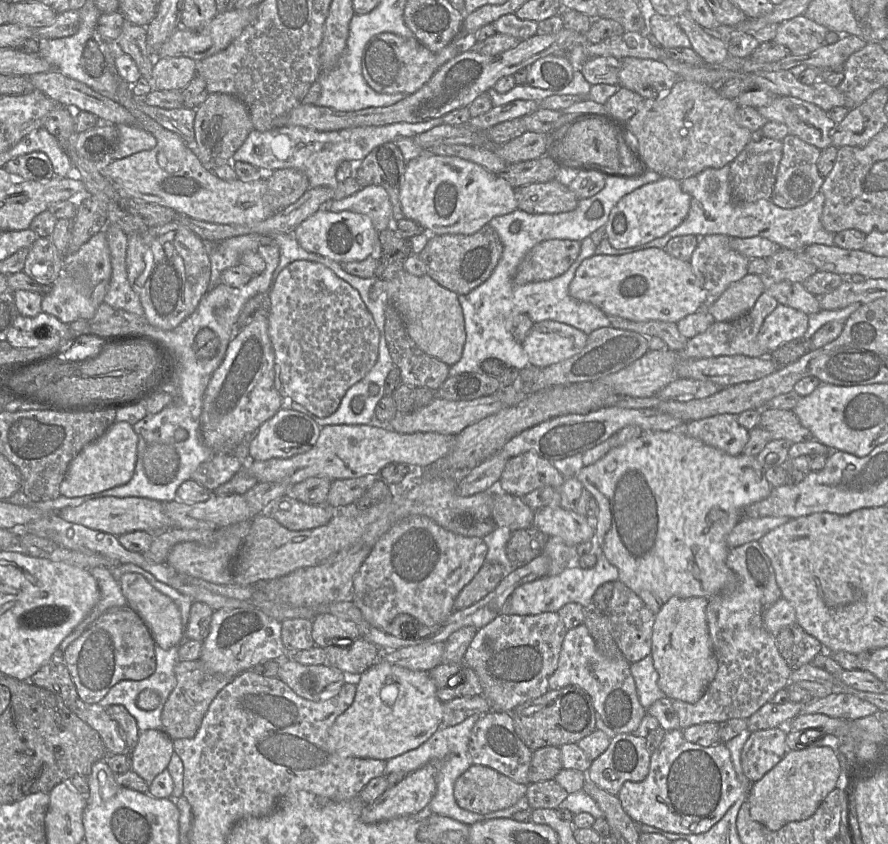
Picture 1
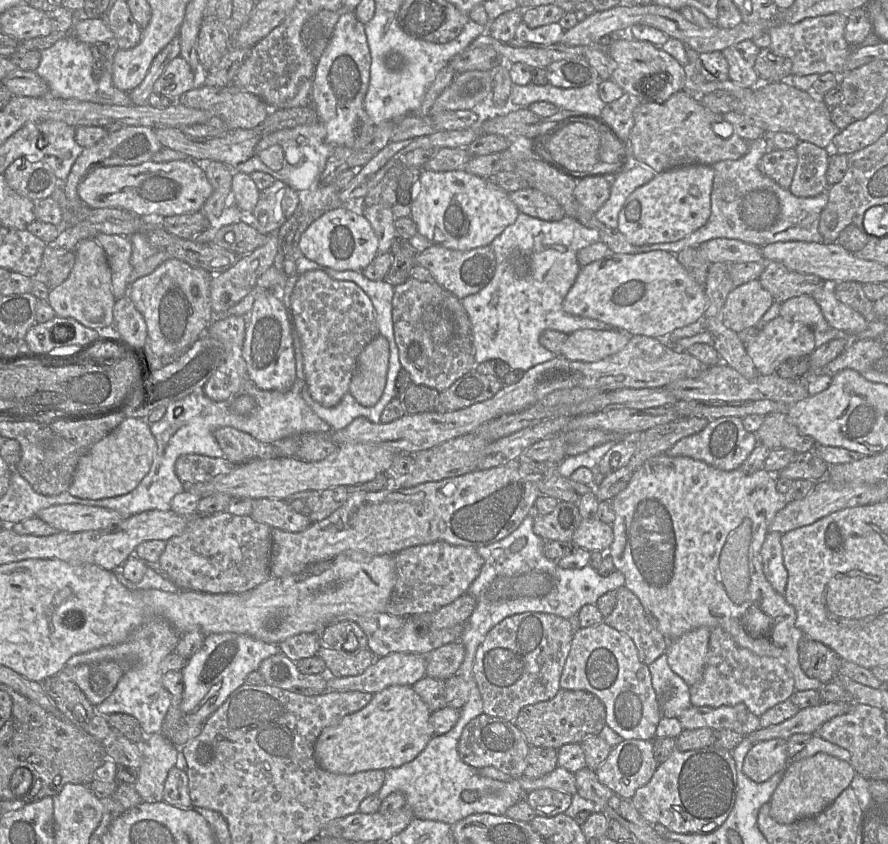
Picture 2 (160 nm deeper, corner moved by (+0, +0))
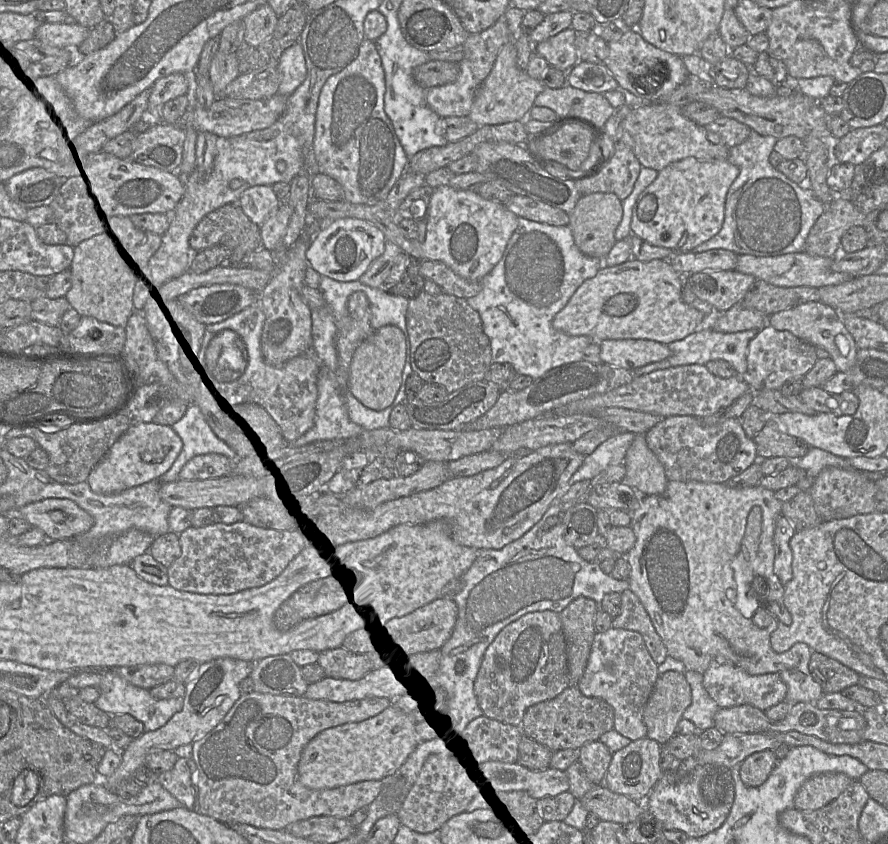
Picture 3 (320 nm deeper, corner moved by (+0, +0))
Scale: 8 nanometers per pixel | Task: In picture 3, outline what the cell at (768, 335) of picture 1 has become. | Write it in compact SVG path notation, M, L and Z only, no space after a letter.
M768 324L749 342L747 372L742 377L755 396L758 390L780 390L786 381L804 377L817 360L816 347L812 344L799 339L789 331L777 330Z

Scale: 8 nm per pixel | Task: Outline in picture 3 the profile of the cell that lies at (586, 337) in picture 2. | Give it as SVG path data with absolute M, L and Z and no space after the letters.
M647 339L603 340L599 342L603 364L634 370L670 356L666 344Z

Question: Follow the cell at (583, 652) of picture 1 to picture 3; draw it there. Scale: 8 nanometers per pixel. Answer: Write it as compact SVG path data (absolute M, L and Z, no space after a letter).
M611 627L604 632L596 632L587 666L576 687L586 697L605 700L614 710L613 729L630 741L636 741L647 737L647 728L643 722L643 710L660 676L657 668L658 665L649 654L640 633Z

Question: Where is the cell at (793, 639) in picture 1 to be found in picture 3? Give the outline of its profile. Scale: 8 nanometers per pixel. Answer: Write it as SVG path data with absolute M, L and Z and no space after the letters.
M815 651L811 654L809 671L824 693L842 692L857 684L860 676L841 662Z

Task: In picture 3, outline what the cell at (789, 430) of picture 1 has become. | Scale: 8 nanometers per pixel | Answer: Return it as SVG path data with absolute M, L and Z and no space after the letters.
M772 416L767 417L763 429L753 440L760 460L786 457L793 462L804 457L810 449L805 441L787 434Z

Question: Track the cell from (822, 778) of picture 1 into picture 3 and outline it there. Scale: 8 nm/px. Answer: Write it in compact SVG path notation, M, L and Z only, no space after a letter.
M823 773L808 779L794 798L794 808L813 811L835 800L854 780L844 773Z

